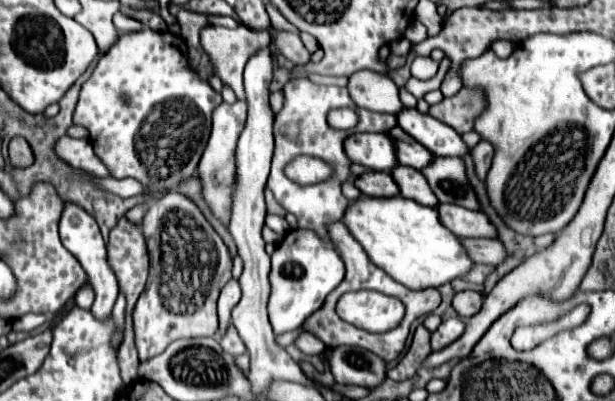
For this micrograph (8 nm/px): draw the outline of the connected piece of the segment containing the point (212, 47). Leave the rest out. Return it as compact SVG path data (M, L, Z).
M243 23L237 25L237 29L227 29L227 27L217 27L217 25L209 25L209 27L203 27L201 29L201 45L205 49L205 53L209 55L211 63L213 63L213 69L215 69L215 75L225 83L229 85L237 97L245 99L245 93L243 93L243 67L245 67L245 61L249 59L249 53L253 49L257 49L257 45L267 45L269 43L269 31L253 31L249 27L245 27Z

